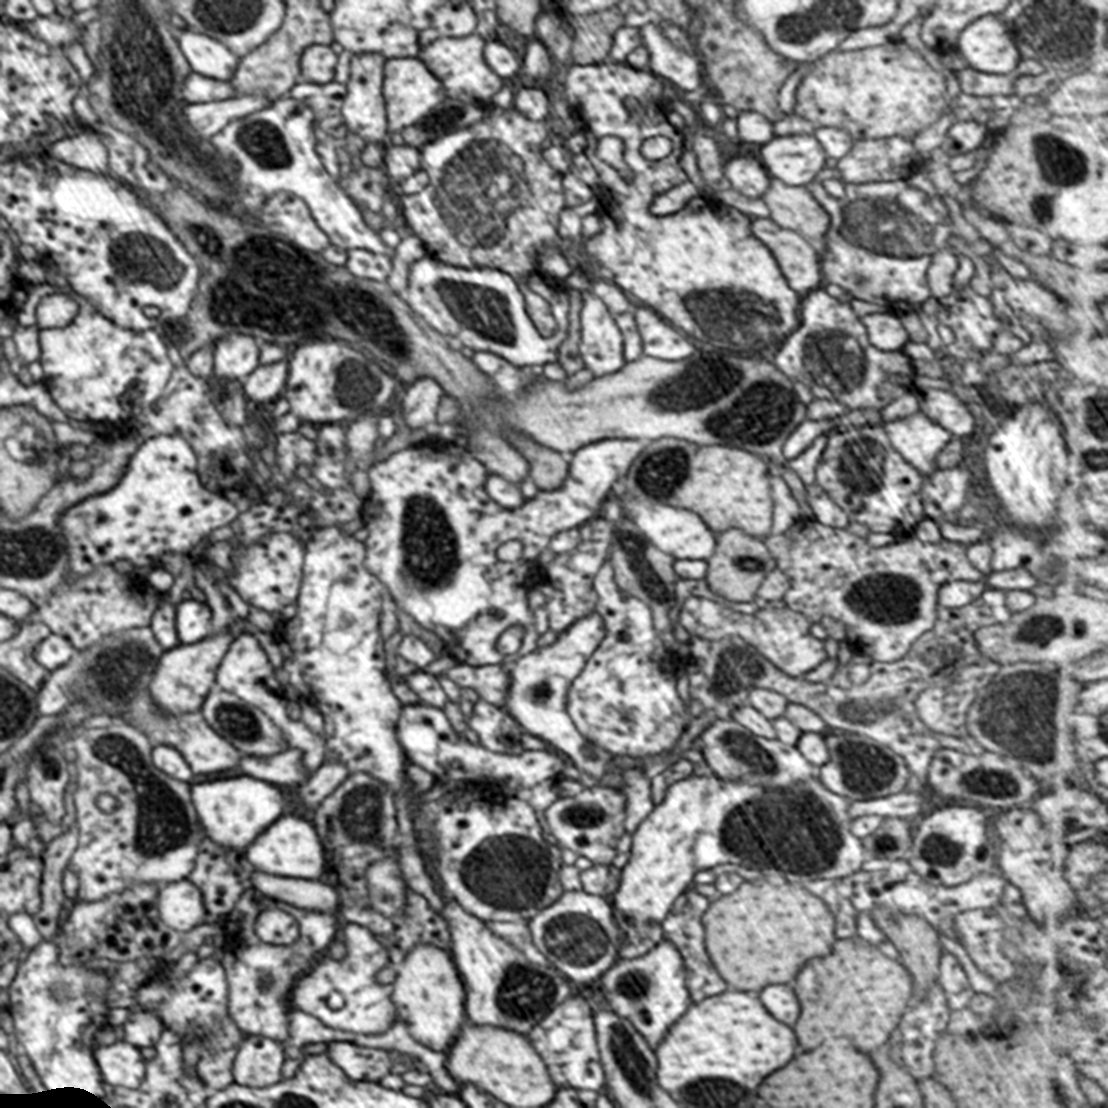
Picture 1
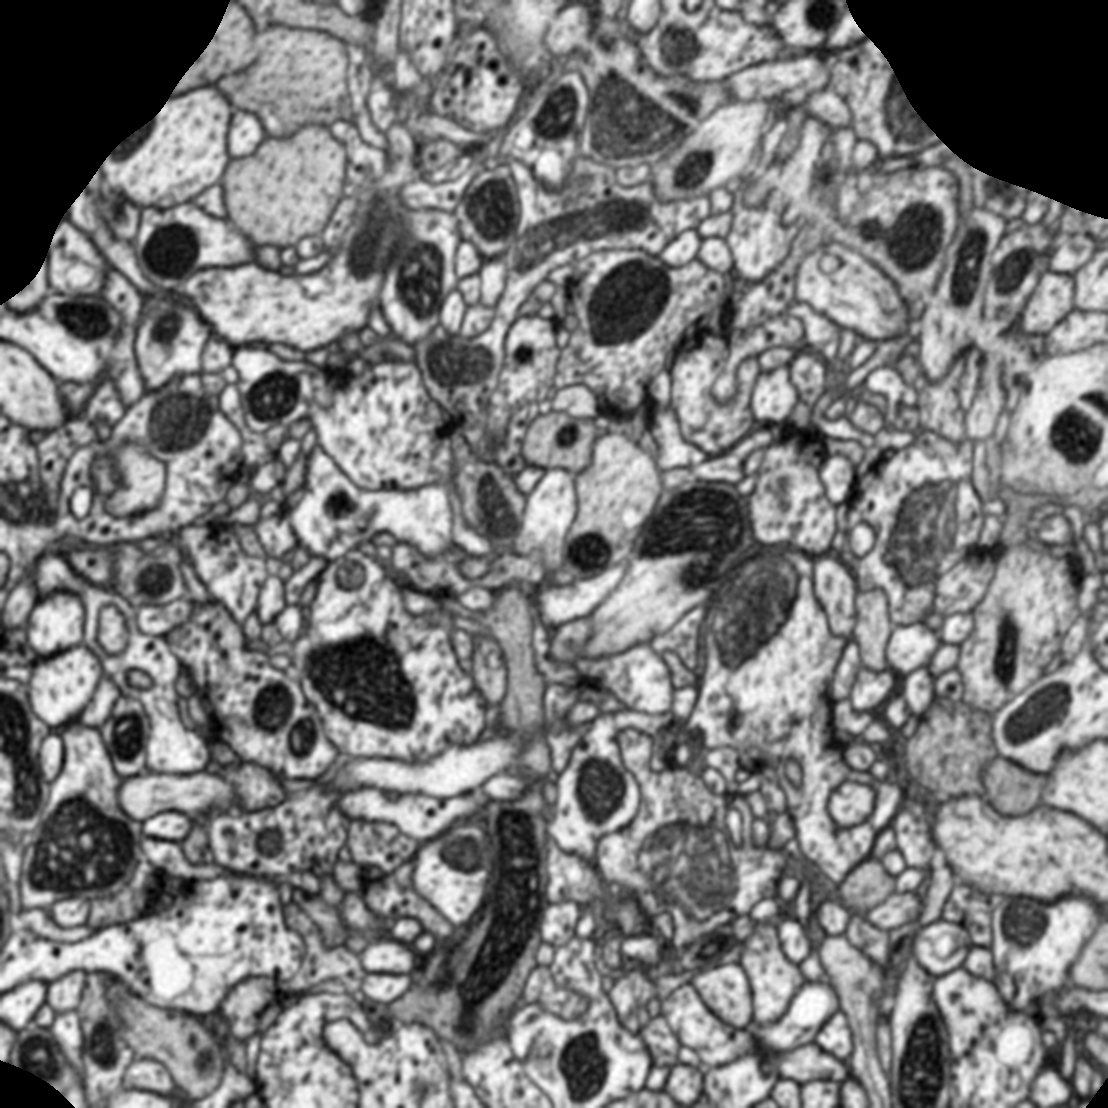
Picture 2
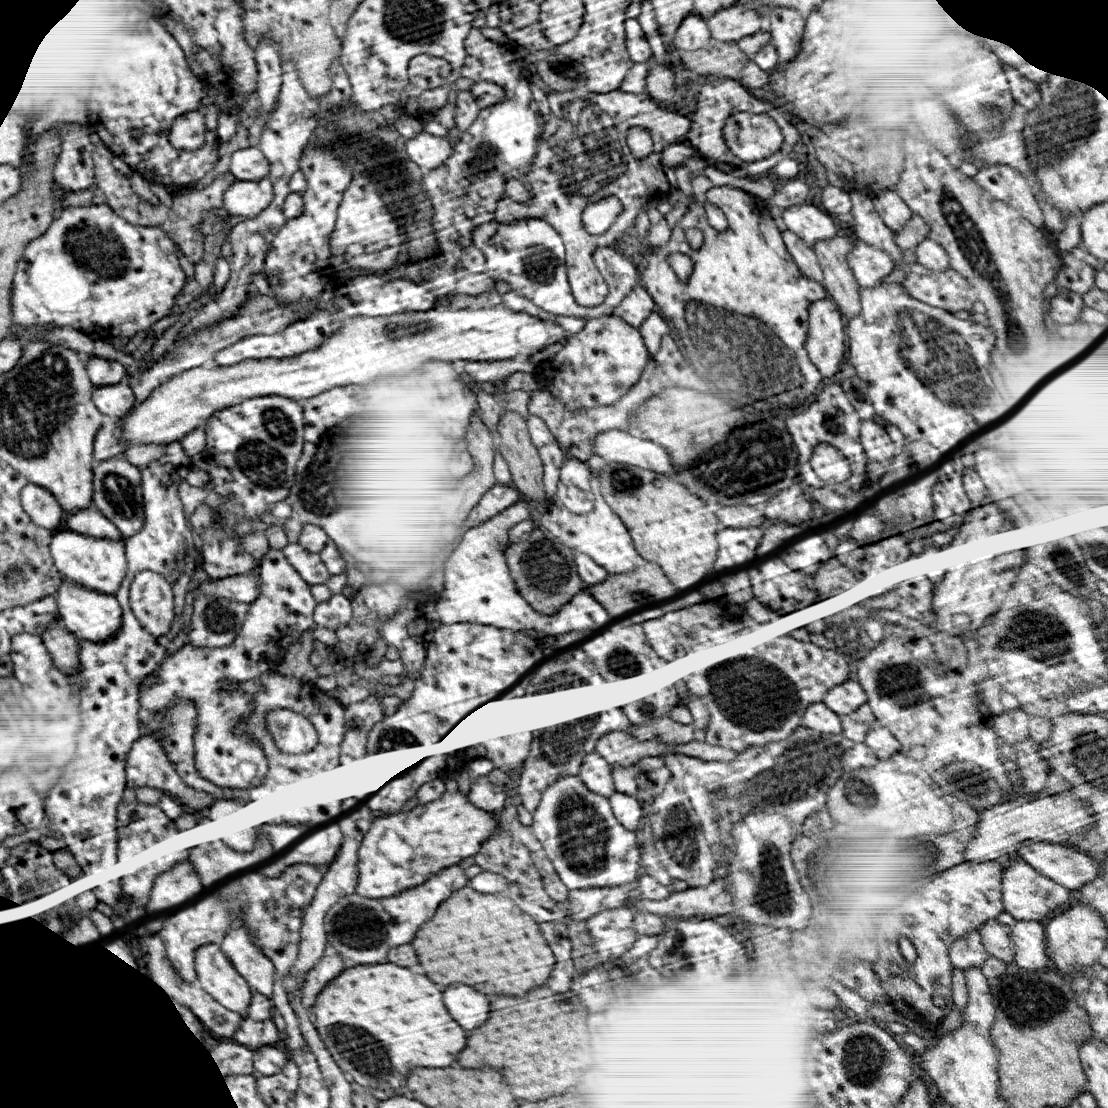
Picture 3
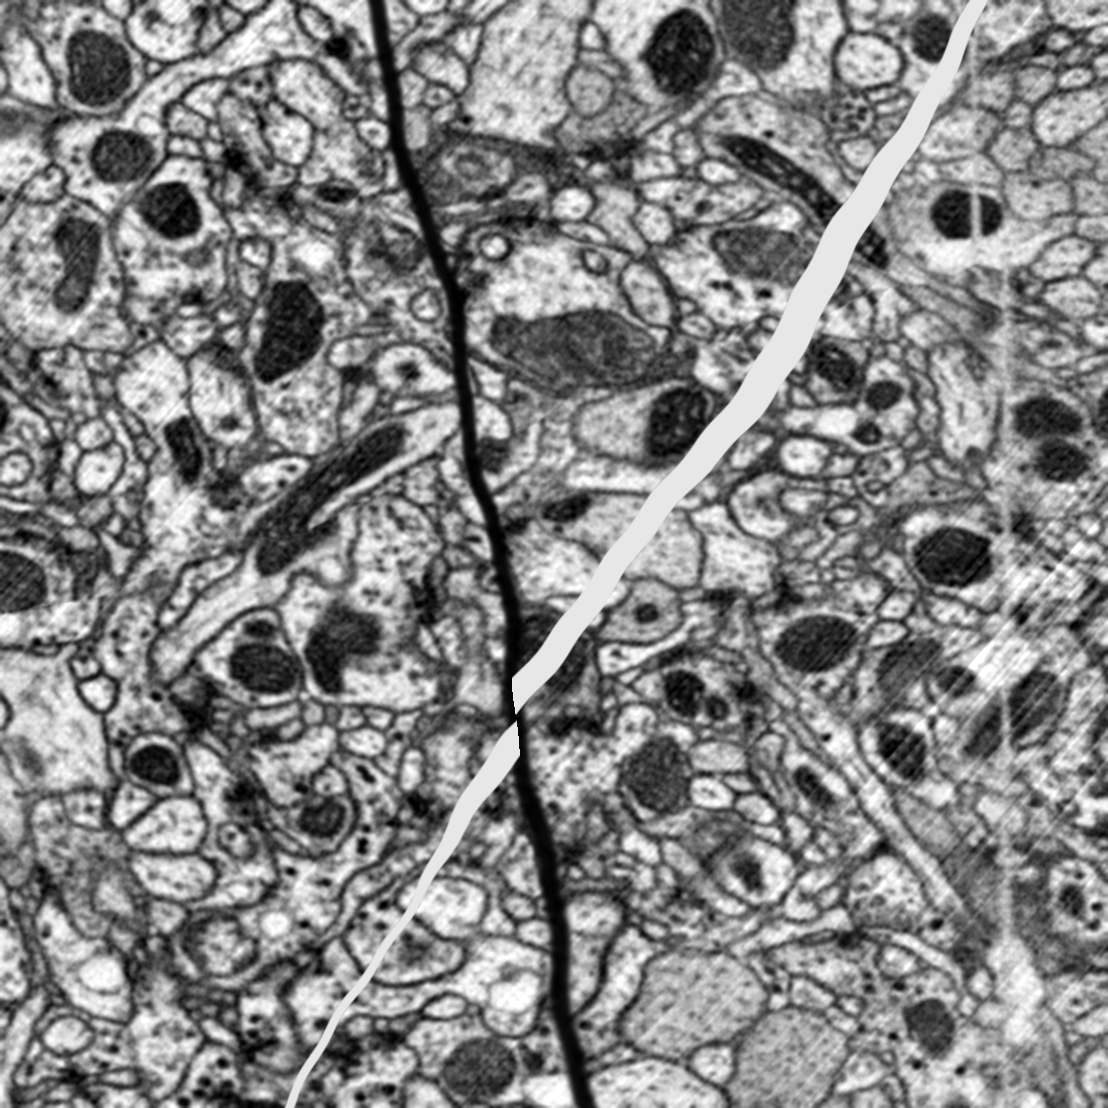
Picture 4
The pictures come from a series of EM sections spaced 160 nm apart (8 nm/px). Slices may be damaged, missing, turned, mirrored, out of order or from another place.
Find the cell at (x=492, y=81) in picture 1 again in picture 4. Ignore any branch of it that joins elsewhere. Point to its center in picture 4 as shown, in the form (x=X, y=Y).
(x=338, y=154)

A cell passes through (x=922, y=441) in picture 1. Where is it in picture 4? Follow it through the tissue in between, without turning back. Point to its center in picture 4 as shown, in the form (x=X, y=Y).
(x=803, y=457)

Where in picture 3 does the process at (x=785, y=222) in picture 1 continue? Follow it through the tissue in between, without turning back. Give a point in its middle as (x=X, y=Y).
(x=839, y=282)

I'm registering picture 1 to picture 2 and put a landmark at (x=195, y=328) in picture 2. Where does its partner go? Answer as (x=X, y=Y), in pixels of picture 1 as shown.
(x=591, y=917)

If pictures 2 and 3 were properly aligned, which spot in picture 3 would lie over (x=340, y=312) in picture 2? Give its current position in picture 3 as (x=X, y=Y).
(x=488, y=810)

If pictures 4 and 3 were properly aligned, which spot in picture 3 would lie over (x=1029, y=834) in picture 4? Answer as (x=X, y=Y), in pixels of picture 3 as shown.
(x=848, y=980)

